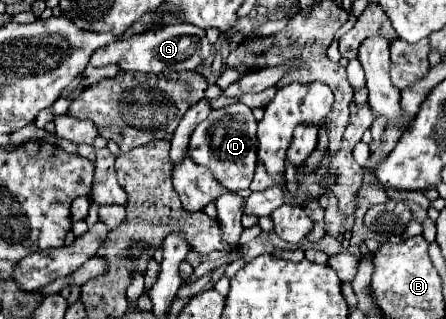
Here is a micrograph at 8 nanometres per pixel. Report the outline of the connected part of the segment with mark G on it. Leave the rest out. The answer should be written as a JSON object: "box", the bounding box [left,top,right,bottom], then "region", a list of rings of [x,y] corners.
{"box":[91,24,211,74],"region":[[[171,24],[157,30],[149,30],[147,34],[133,36],[129,40],[117,40],[107,48],[99,48],[91,56],[93,66],[117,64],[123,72],[145,72],[145,74],[161,74],[169,70],[195,70],[201,66],[211,54],[211,44],[201,28],[191,24]]]}

